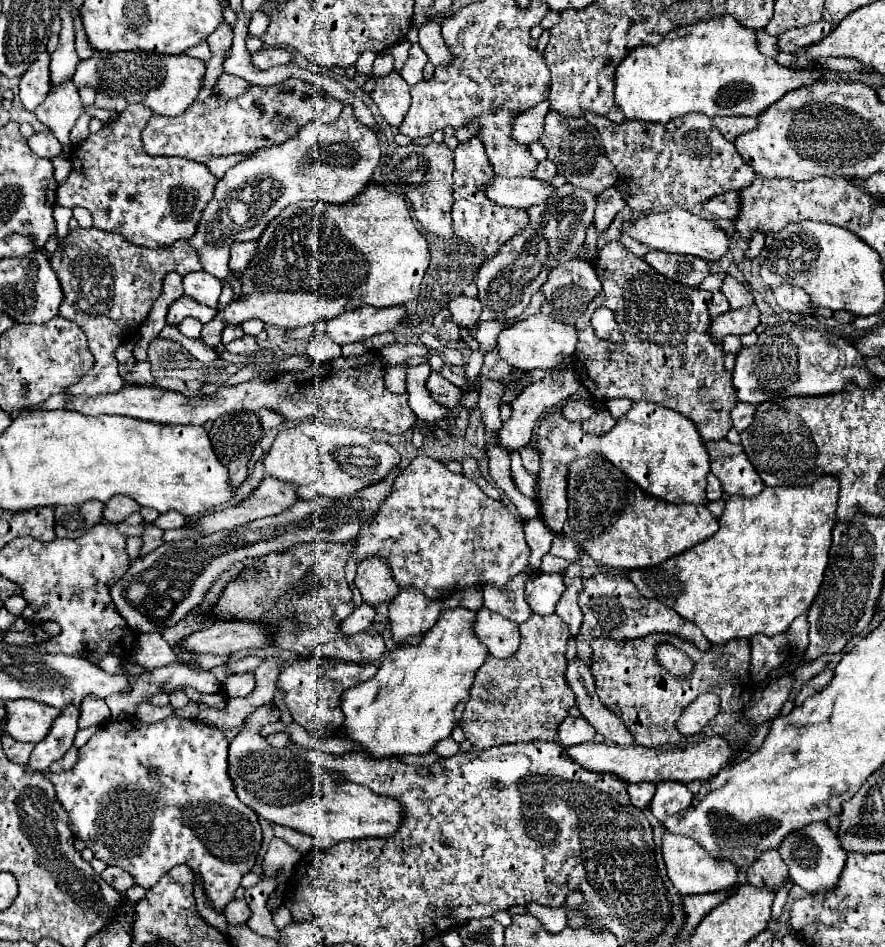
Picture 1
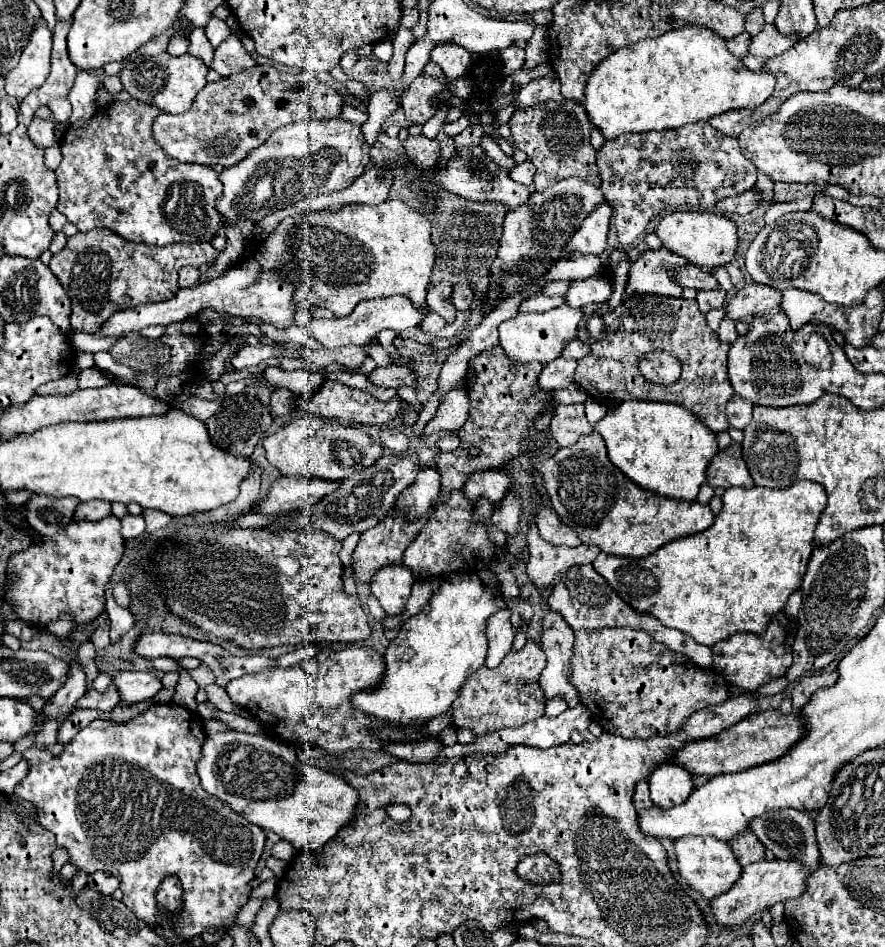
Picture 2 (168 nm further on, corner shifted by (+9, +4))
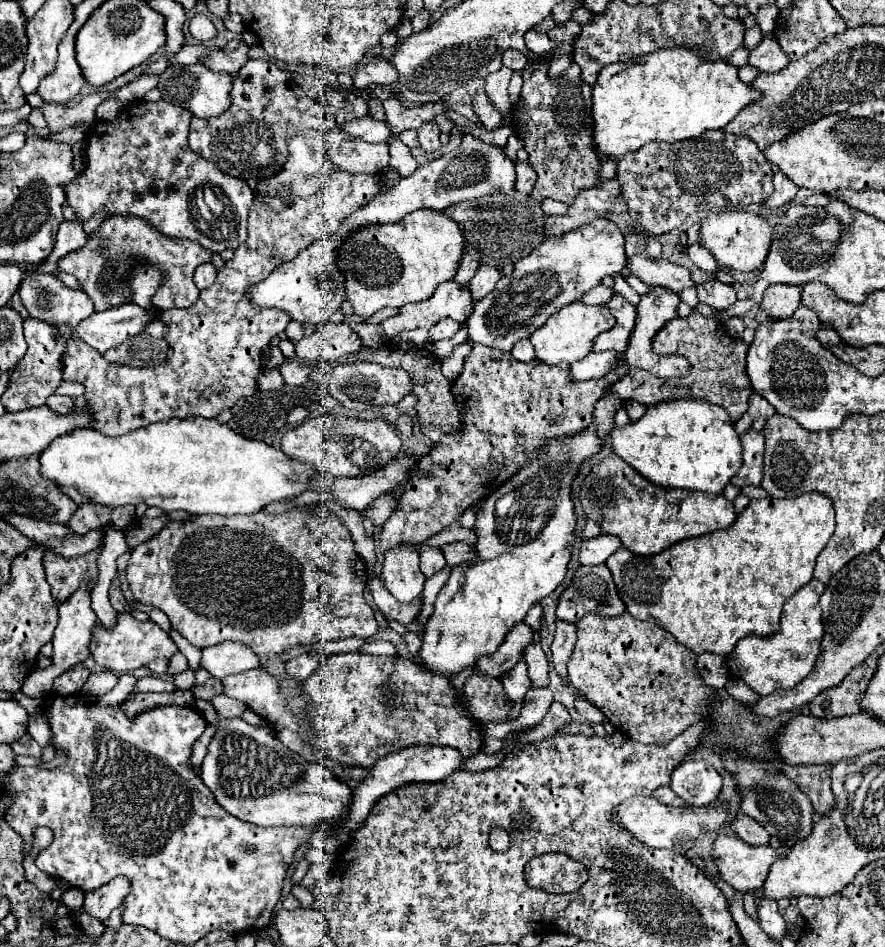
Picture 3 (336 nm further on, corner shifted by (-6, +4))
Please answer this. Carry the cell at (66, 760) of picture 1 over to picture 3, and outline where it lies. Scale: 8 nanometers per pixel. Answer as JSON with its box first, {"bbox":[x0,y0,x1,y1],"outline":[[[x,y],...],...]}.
{"bbox":[10,734,42,758],"outline":[[[26,734],[24,738],[20,738],[16,744],[10,744],[12,750],[20,756],[34,756],[34,758],[42,758],[42,748],[34,742],[34,738],[30,734]]]}

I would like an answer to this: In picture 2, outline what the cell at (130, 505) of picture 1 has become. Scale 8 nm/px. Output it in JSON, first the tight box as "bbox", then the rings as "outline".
{"bbox":[73,500,111,520],"outline":[[[91,500],[91,502],[83,502],[75,508],[73,520],[101,520],[105,516],[111,514],[111,504],[105,500]]]}

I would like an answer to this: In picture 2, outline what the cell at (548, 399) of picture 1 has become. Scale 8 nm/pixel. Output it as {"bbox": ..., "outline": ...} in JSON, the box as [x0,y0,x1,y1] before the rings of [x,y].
{"bbox":[539,358,577,390],"outline":[[[557,358],[549,364],[545,364],[541,376],[539,376],[539,386],[543,390],[561,390],[567,388],[573,382],[573,374],[577,368],[577,360],[567,360],[567,358]]]}

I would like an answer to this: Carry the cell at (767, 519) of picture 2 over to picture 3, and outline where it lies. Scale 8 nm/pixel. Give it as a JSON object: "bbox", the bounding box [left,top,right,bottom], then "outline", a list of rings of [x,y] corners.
{"bbox":[606,492,834,656],"outline":[[[810,492],[798,498],[766,496],[762,500],[750,500],[750,504],[738,514],[736,522],[724,530],[700,538],[688,538],[654,556],[636,556],[634,552],[620,548],[606,560],[606,566],[610,568],[620,598],[632,616],[660,624],[696,654],[714,652],[726,656],[738,640],[750,634],[772,636],[780,628],[784,602],[814,578],[816,558],[828,544],[832,532],[834,506],[826,494]]]}

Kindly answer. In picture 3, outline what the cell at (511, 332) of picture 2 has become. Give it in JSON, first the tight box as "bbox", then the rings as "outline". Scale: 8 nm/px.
{"bbox":[530,302,616,364],"outline":[[[574,302],[564,306],[560,312],[552,314],[544,326],[536,328],[536,332],[530,334],[530,342],[536,350],[536,358],[546,364],[572,364],[576,360],[582,360],[586,354],[590,354],[592,340],[600,334],[610,330],[616,324],[616,318],[608,312],[606,306],[588,306],[582,302]]]}

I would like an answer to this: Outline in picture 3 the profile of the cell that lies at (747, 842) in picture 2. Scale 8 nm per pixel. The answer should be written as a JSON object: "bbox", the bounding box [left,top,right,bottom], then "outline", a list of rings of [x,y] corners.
{"bbox":[730,816,770,846],"outline":[[[750,816],[734,818],[730,822],[730,828],[738,838],[742,838],[750,846],[766,846],[766,844],[770,844],[770,834],[756,820],[752,820]]]}

